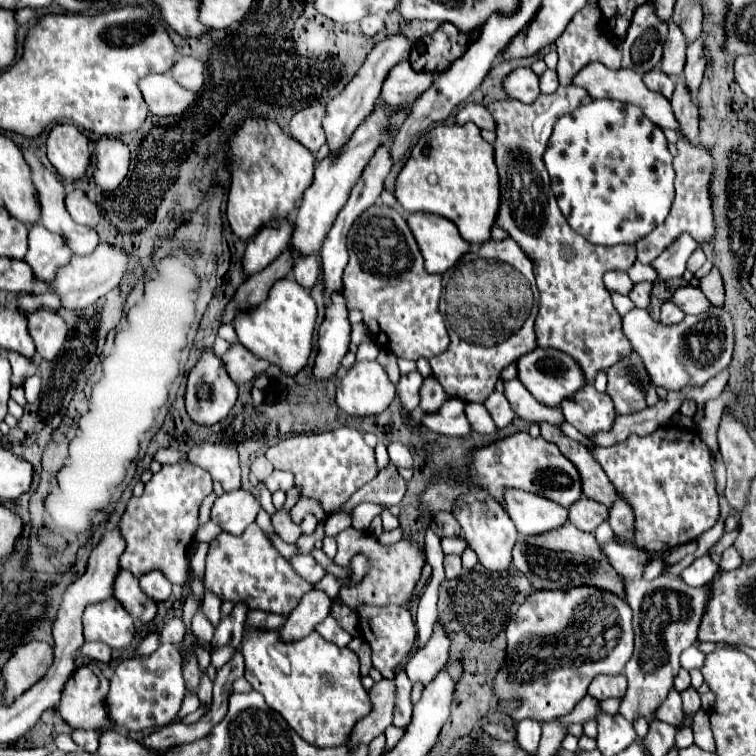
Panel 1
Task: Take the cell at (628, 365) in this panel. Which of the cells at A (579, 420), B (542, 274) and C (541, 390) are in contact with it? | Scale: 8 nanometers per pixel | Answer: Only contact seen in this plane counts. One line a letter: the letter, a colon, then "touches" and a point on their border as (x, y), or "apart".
A: touches (611, 402)
B: touches (620, 360)
C: apart

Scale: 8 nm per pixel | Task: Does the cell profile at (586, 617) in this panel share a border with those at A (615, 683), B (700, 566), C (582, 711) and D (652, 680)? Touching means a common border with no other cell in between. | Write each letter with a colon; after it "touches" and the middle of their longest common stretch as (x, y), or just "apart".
A: touches (601, 675)
B: apart
C: touches (573, 709)
D: touches (633, 632)

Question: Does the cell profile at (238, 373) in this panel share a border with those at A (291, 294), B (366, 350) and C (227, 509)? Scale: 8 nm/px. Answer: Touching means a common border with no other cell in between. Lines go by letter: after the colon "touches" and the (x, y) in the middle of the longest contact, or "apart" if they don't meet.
A: touches (253, 352)
B: apart
C: apart

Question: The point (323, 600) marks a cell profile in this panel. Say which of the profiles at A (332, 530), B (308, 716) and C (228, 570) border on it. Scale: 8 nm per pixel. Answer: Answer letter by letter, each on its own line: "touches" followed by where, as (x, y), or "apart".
A: apart
B: touches (294, 640)
C: touches (299, 602)

